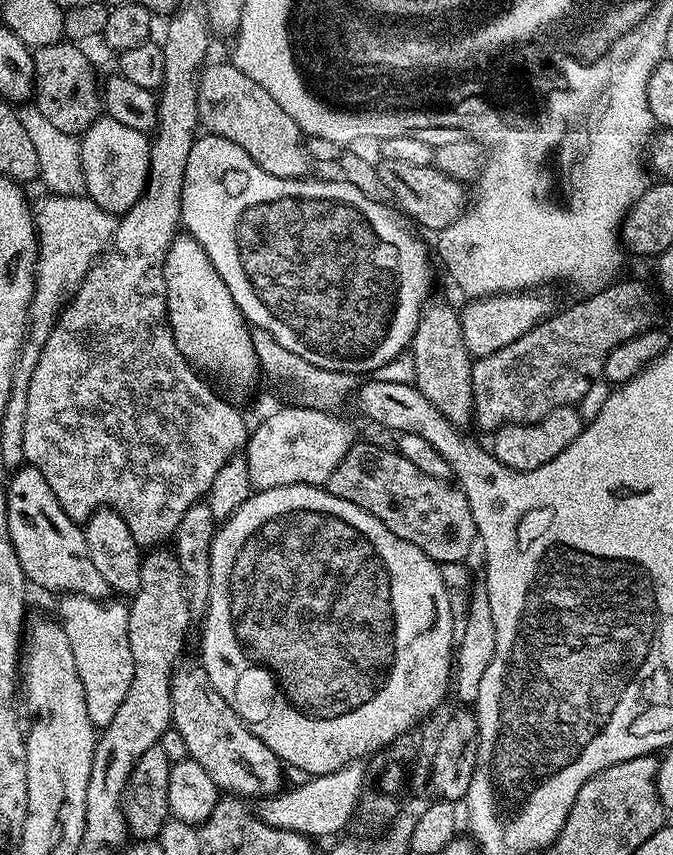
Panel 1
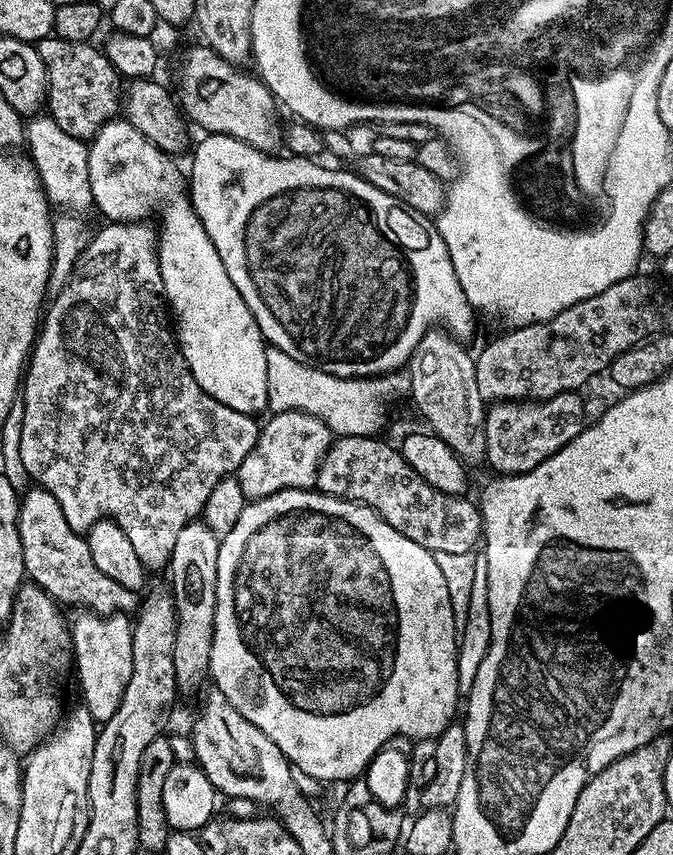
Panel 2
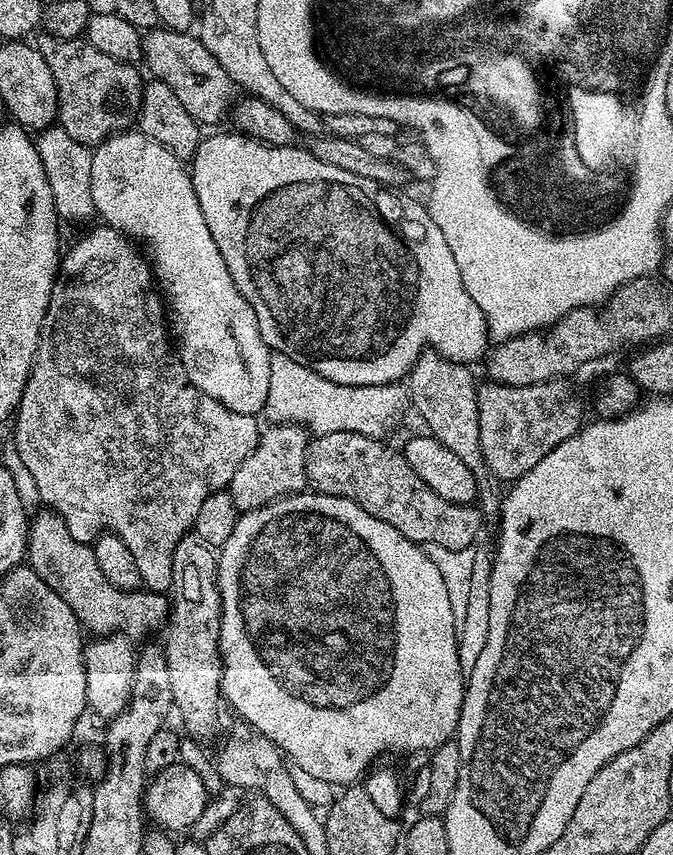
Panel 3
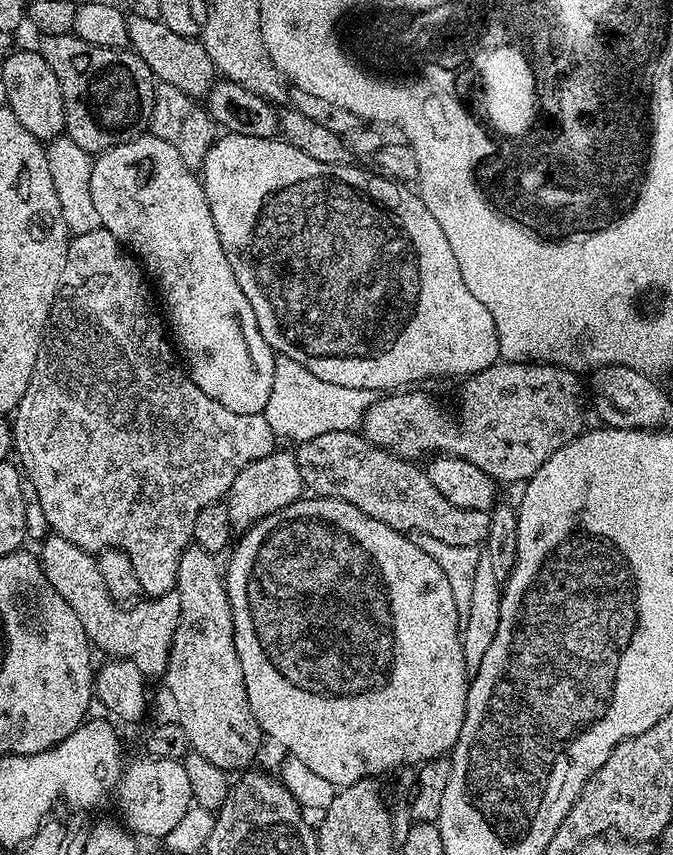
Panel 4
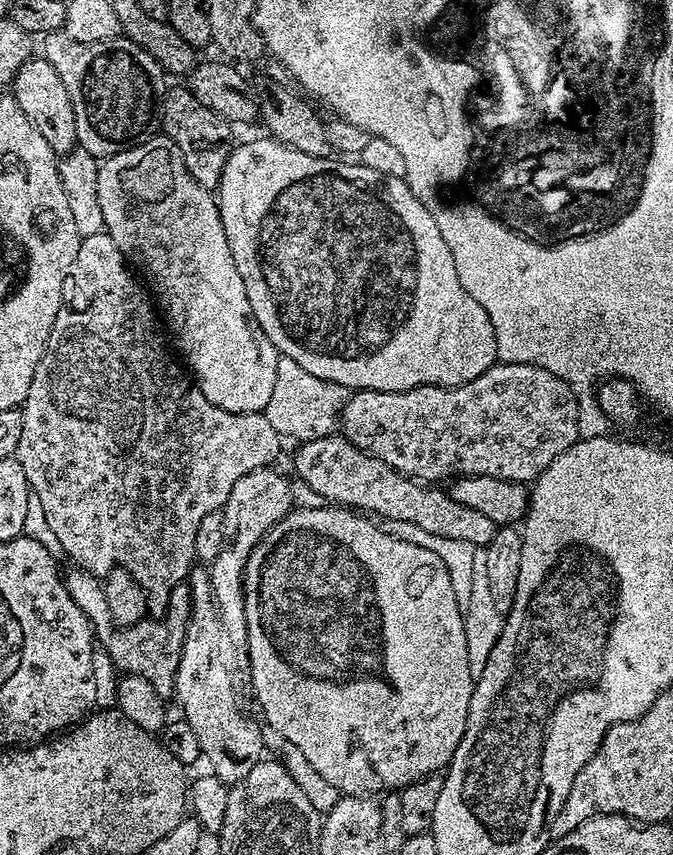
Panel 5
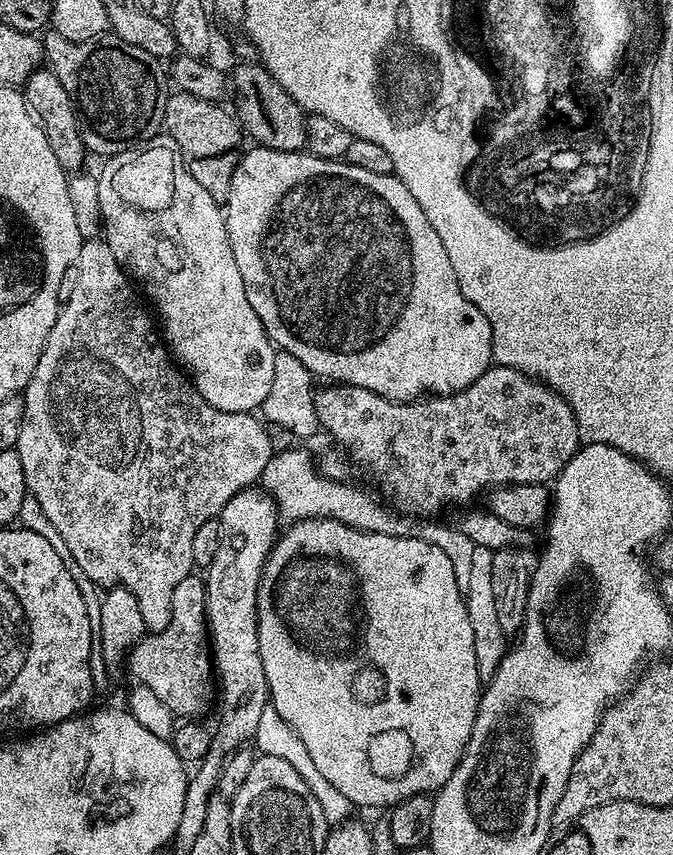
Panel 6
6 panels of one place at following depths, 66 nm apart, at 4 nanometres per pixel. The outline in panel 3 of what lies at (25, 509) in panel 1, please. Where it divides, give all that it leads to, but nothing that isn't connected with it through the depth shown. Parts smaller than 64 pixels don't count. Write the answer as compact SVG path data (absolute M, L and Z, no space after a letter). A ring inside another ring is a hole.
M40 510L31 517L26 564L36 571L46 586L50 586L50 590L54 590L54 594L58 594L58 598L62 598L62 602L66 602L66 606L70 606L70 610L74 610L80 619L81 629L89 633L92 631L93 637L123 634L137 638L155 628L165 627L170 611L169 597L162 592L127 592L114 586L114 582L110 582L110 578L98 570L92 544L83 544L78 542L78 538L70 538L66 522L62 522L62 518L54 511Z

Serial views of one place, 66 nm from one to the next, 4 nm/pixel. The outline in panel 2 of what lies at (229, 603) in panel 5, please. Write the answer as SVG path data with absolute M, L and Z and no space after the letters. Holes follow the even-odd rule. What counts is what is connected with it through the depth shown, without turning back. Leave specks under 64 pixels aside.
M277 412L268 416L268 421L263 421L258 438L246 454L242 466L235 472L238 486L242 488L245 501L261 500L270 494L278 494L287 488L316 488L316 475L320 469L320 464L324 461L324 455L328 452L328 447L333 442L333 432L318 418L314 418L305 412Z

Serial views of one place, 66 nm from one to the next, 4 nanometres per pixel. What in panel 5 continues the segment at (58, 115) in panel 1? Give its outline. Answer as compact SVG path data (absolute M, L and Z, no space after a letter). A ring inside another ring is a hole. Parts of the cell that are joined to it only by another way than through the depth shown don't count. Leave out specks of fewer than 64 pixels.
M64 31L45 32L42 58L54 66L74 106L76 142L97 158L107 158L152 139L162 128L166 73L142 46L127 38L74 42Z

